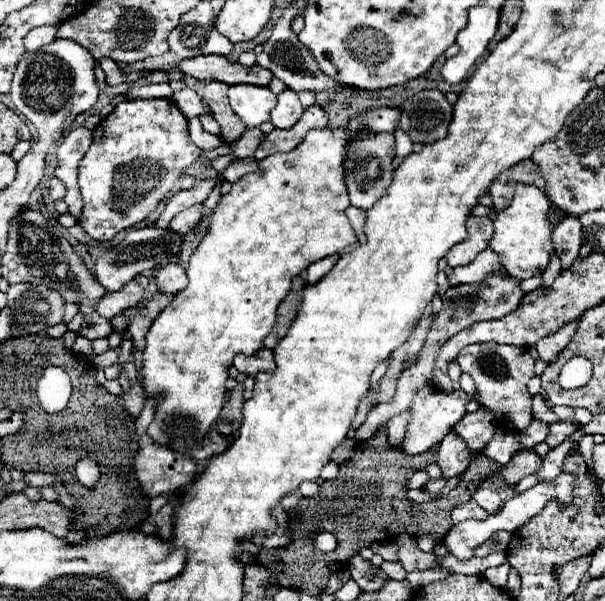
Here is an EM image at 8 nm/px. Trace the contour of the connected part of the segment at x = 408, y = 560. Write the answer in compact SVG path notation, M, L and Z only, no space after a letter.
M401 534L397 538L397 546L399 546L399 562L407 572L427 570L433 566L435 554L421 552L417 546L417 538L413 534Z

